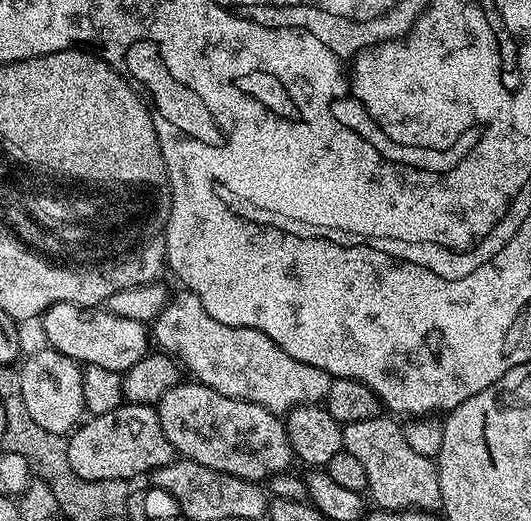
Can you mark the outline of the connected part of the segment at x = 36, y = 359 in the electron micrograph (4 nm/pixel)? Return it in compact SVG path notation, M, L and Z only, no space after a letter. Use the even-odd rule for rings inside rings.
M42 346L34 356L28 356L24 357L20 365L21 372L19 371L23 400L27 404L28 411L35 418L35 422L43 426L43 430L51 430L60 436L72 433L87 412L85 373L82 365L67 354L48 346Z

